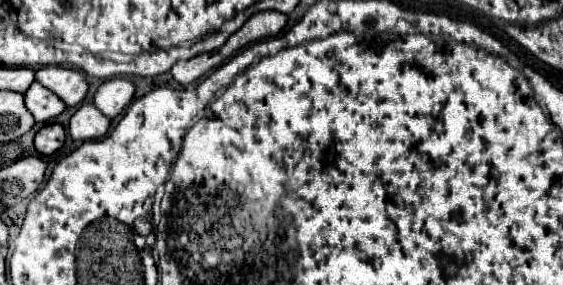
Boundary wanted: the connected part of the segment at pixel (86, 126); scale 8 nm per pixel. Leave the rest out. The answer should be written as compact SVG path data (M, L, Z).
M83 104L71 118L69 132L75 140L99 140L109 132L111 118L103 116L95 104Z

